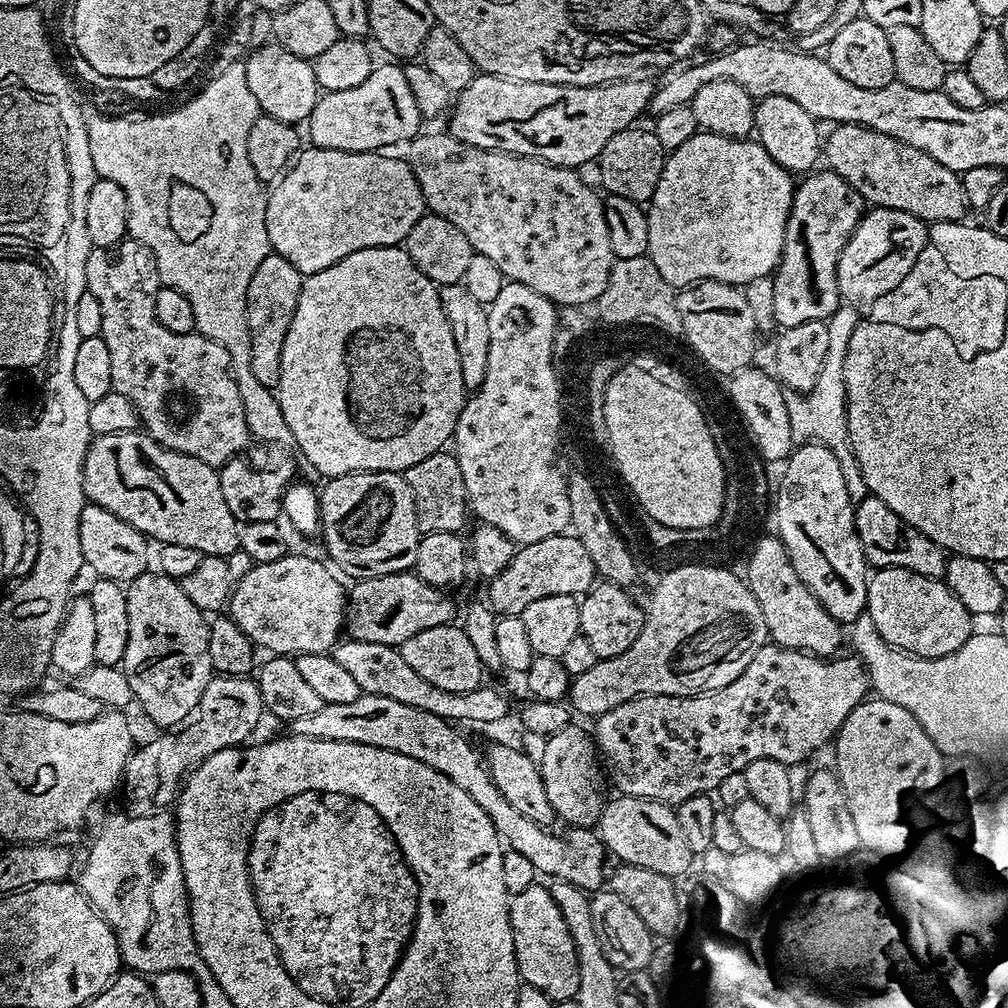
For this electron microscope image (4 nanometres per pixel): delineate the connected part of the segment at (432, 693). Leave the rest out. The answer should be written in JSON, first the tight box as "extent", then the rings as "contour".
{"extent":[330,638,510,724],"contour":[[[344,638],[337,643],[330,654],[334,662],[338,662],[338,666],[348,671],[354,682],[358,682],[361,693],[394,698],[394,702],[414,706],[414,710],[426,710],[426,714],[434,714],[449,722],[470,720],[480,724],[492,724],[504,719],[510,710],[507,698],[487,684],[468,692],[441,690],[439,686],[430,686],[430,682],[420,677],[406,663],[406,658],[402,658],[399,647]]]}

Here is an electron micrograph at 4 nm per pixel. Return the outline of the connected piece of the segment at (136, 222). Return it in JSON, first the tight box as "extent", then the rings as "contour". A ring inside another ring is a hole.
{"extent":[87,64,293,444],"contour":[[[224,64],[221,72],[193,98],[189,104],[176,108],[173,112],[164,112],[161,116],[91,116],[87,117],[88,137],[90,138],[90,158],[94,158],[94,170],[97,177],[102,180],[113,180],[122,186],[128,203],[128,236],[139,244],[144,244],[152,252],[156,259],[156,273],[160,276],[160,283],[166,288],[177,288],[190,302],[194,310],[194,322],[196,332],[208,340],[218,342],[226,354],[230,354],[232,363],[232,374],[236,377],[238,394],[242,398],[242,410],[246,418],[246,426],[253,437],[260,440],[269,440],[272,444],[293,443],[290,426],[286,426],[286,418],[280,409],[280,402],[277,393],[273,389],[262,386],[254,373],[250,371],[250,330],[246,322],[246,290],[250,286],[250,278],[254,278],[254,270],[262,266],[262,262],[272,252],[272,243],[266,234],[266,206],[268,205],[268,192],[265,185],[254,174],[254,166],[250,166],[250,158],[246,154],[246,138],[250,134],[250,126],[261,116],[260,107],[250,94],[250,86],[246,86],[246,70],[244,64]]]}

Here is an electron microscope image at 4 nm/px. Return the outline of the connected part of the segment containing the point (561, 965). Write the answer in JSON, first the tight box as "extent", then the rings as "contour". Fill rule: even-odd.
{"extent":[508,882,578,1000],"contour":[[[537,882],[526,886],[522,894],[508,902],[510,930],[514,936],[516,965],[523,983],[542,990],[551,1000],[570,1000],[578,990],[578,958],[562,912],[552,898],[551,891]]]}

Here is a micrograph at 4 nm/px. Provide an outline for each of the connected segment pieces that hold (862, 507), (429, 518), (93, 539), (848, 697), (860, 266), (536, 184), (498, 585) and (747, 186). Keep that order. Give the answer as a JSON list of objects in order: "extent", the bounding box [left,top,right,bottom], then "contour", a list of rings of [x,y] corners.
[{"extent":[855,495,948,580],"contour":[[[867,495],[855,505],[856,529],[858,538],[862,542],[864,557],[868,559],[869,565],[876,568],[908,568],[923,576],[929,576],[935,580],[941,579],[948,565],[948,556],[938,542],[926,538],[910,522],[898,518],[886,502],[882,502],[874,495]]]},{"extent":[402,450,468,534],"contour":[[[441,450],[430,454],[430,458],[422,458],[422,462],[410,466],[402,473],[406,486],[410,486],[410,494],[414,498],[416,521],[424,534],[459,533],[468,518],[468,495],[462,478],[462,466],[458,466],[455,455],[451,451]]]},{"extent":[78,503,149,582],"contour":[[[85,503],[78,522],[78,538],[80,539],[80,553],[84,555],[85,565],[89,569],[92,567],[99,579],[131,582],[149,571],[149,541],[144,533],[122,522],[122,518],[110,514],[110,510],[102,510],[102,506]]]},{"extent":[594,642,869,806],"contour":[[[769,642],[760,647],[758,654],[754,654],[754,658],[750,658],[750,666],[746,666],[746,670],[742,670],[742,674],[738,674],[734,682],[716,688],[713,692],[697,692],[694,696],[635,696],[632,700],[614,706],[614,710],[606,710],[606,714],[595,717],[594,739],[596,751],[611,787],[613,784],[617,793],[626,796],[661,800],[663,804],[675,806],[686,802],[686,798],[715,793],[718,782],[722,782],[722,778],[744,771],[750,766],[750,762],[758,762],[758,758],[774,758],[783,764],[795,766],[799,760],[806,759],[815,748],[822,747],[827,740],[829,743],[844,725],[848,715],[869,695],[868,672],[864,669],[860,657],[855,654],[844,655],[837,654],[831,658],[825,658],[814,656],[811,652],[800,652],[797,648],[782,648],[778,644]]]},{"extent":[836,207,929,308],"contour":[[[873,207],[865,211],[838,258],[836,273],[841,301],[856,308],[860,304],[868,304],[872,296],[880,296],[884,288],[892,288],[892,284],[896,284],[896,280],[908,272],[912,256],[920,252],[927,228],[929,225],[925,221],[902,210]]]},{"extent":[406,130,614,306],"contour":[[[444,130],[438,134],[419,133],[409,141],[407,148],[406,159],[411,166],[412,173],[418,180],[419,188],[423,192],[425,207],[433,215],[446,218],[446,222],[458,226],[458,230],[462,230],[462,234],[466,234],[466,242],[470,242],[473,253],[477,256],[490,258],[490,262],[494,262],[494,266],[498,266],[498,270],[502,270],[505,281],[530,286],[530,290],[542,294],[557,306],[588,306],[591,300],[592,303],[599,301],[601,294],[610,282],[614,263],[612,247],[610,246],[610,230],[606,226],[606,214],[604,213],[604,201],[601,193],[595,188],[586,186],[586,182],[582,182],[582,178],[578,178],[575,170],[563,168],[557,164],[547,164],[544,160],[535,160],[533,156],[515,156],[512,152],[501,152],[495,148],[479,148],[473,144],[462,142]]]},{"extent":[487,534,598,616],"contour":[[[561,534],[554,538],[542,538],[542,542],[534,542],[517,547],[516,553],[512,555],[512,561],[497,576],[491,577],[488,588],[487,603],[492,611],[500,616],[518,616],[538,598],[550,598],[550,594],[566,594],[567,596],[579,597],[597,583],[598,573],[594,562],[590,560],[590,554],[586,546],[577,536]]]},{"extent":[647,130,793,289],"contour":[[[697,130],[694,138],[689,138],[687,142],[682,142],[682,146],[678,146],[673,152],[667,153],[664,169],[662,170],[662,178],[658,178],[658,186],[654,190],[650,207],[647,209],[648,225],[650,226],[647,257],[654,262],[658,274],[662,274],[662,278],[667,284],[675,286],[677,289],[686,288],[688,285],[696,284],[700,280],[717,280],[723,284],[745,286],[754,281],[754,278],[772,276],[782,258],[782,246],[786,238],[786,222],[792,209],[793,191],[793,173],[780,166],[774,158],[770,158],[770,154],[766,154],[766,150],[762,147],[759,140],[723,136],[722,134]]]}]

